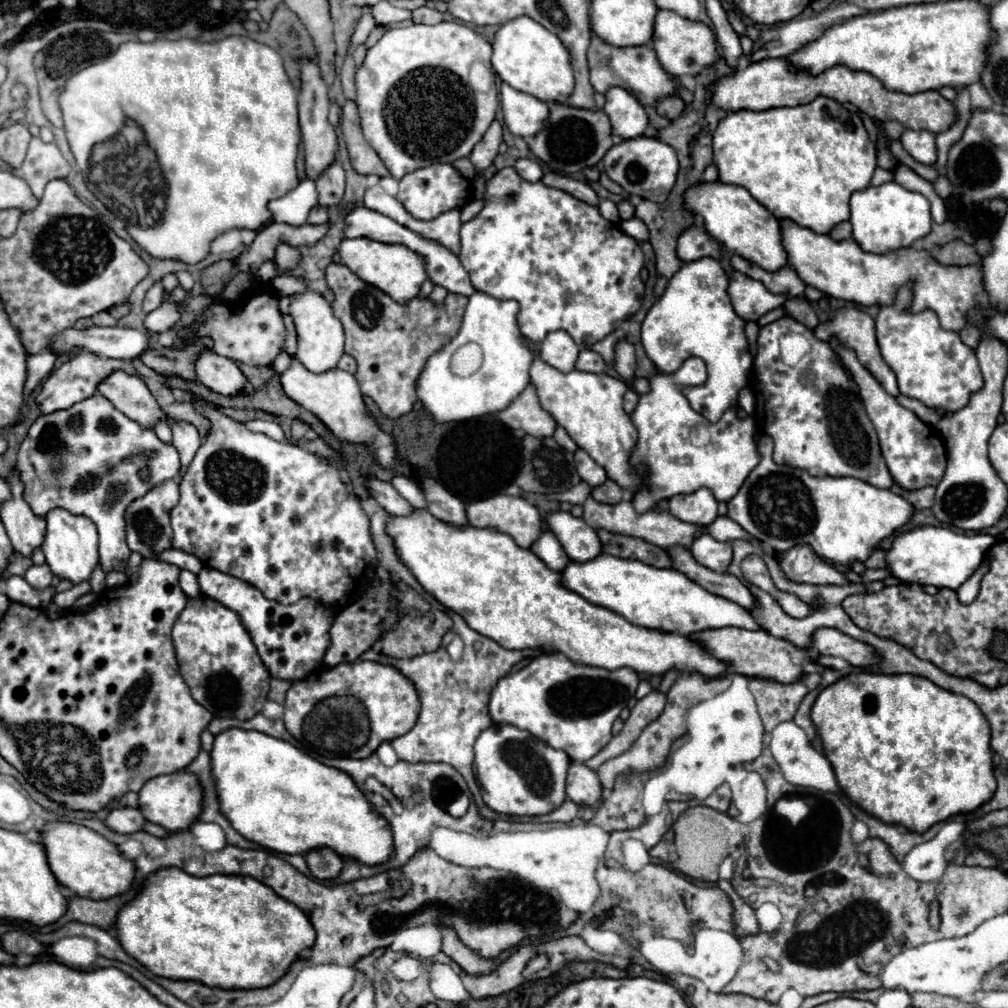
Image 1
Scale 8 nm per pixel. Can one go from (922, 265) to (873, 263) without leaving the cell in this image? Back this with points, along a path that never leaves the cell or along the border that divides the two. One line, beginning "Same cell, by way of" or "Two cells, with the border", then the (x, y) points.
Same cell, by way of (897, 270)

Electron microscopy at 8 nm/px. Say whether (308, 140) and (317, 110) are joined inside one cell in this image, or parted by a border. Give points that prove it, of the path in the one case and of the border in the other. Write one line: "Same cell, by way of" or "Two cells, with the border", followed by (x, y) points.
Same cell, by way of (318, 125)

